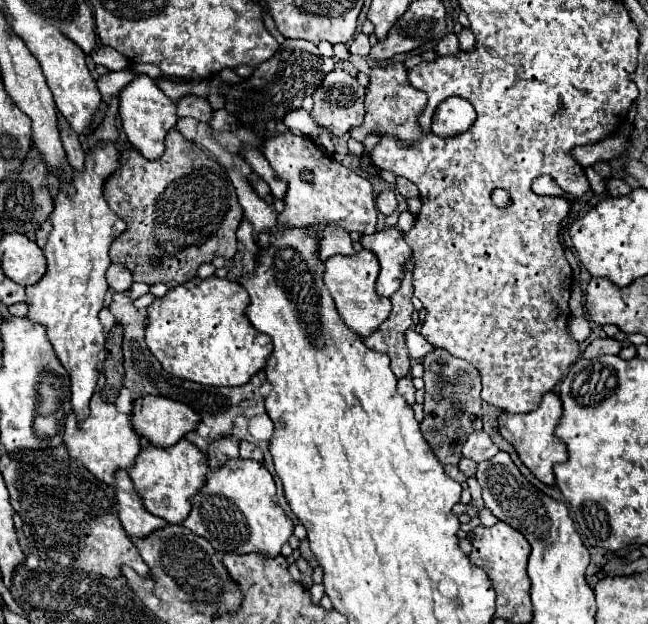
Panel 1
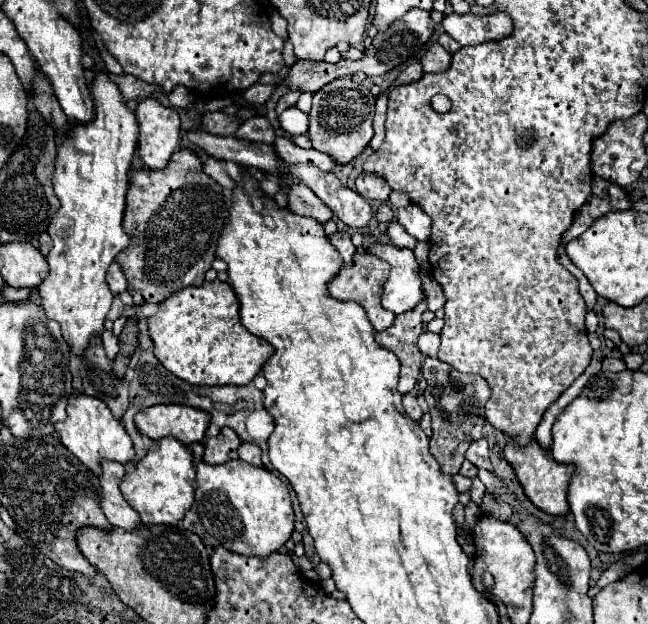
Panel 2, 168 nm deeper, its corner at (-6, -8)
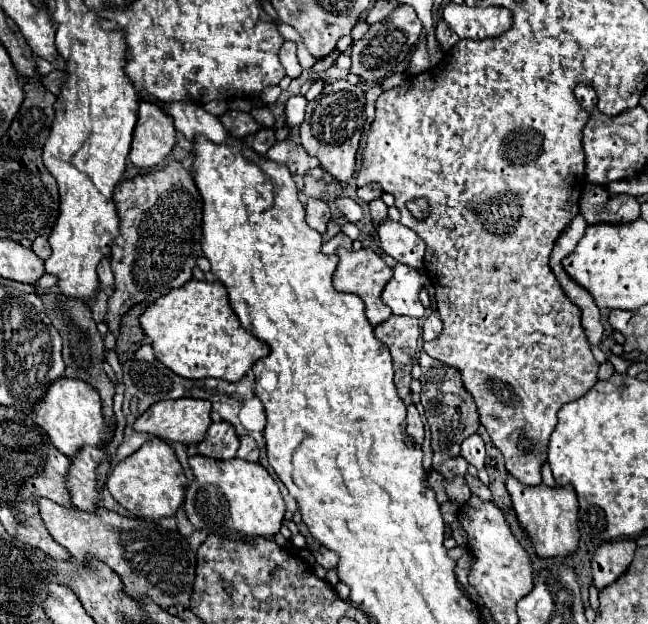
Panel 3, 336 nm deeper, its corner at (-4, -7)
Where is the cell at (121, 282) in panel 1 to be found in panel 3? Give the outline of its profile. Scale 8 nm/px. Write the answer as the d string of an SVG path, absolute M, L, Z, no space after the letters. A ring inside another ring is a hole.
M102 258L102 262L98 264L98 278L100 278L102 284L114 286L114 274L110 270L110 260L108 258Z

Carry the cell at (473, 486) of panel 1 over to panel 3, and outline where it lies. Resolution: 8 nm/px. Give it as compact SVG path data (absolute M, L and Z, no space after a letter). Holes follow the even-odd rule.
M466 474L464 478L466 478L466 482L468 482L468 486L470 486L472 494L480 496L482 500L490 500L490 498L492 498L492 494L490 494L488 486L484 486L484 484L482 484L482 482L480 482L476 476L472 476L472 474Z

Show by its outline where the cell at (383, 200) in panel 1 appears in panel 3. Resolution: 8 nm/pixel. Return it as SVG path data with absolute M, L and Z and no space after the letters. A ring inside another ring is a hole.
M376 198L370 202L370 214L372 214L372 220L374 222L380 222L386 218L386 212L388 212L388 206L382 202L382 198Z

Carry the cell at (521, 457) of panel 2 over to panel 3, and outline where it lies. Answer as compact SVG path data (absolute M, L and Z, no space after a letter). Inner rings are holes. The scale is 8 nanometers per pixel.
M508 474L506 488L516 512L516 518L520 522L520 528L526 532L528 540L534 546L534 552L538 558L560 558L560 556L572 556L578 550L578 502L576 492L572 486L560 486L560 488L548 488L544 484L526 488L522 486L514 476Z

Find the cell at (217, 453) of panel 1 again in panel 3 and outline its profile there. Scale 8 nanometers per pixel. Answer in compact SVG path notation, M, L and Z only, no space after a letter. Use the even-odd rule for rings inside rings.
M214 422L204 440L198 444L198 454L210 456L214 460L234 458L238 450L238 434L230 422Z

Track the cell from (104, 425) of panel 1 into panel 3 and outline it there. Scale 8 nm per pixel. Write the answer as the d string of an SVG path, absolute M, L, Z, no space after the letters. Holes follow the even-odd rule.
M58 378L52 382L40 402L34 404L36 424L46 430L50 442L66 456L76 454L82 446L104 446L104 440L112 436L112 430L106 426L102 416L102 404L98 392L78 378Z

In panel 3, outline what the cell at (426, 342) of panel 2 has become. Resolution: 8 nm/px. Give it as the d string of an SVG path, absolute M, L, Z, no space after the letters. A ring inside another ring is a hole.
M438 312L428 314L428 318L422 324L422 338L424 340L434 340L440 332L442 332L442 320L440 320Z

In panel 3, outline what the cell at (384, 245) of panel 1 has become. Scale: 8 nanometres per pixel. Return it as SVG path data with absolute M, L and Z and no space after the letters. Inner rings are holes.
M396 264L394 278L386 284L382 300L392 308L394 316L422 318L426 310L418 298L418 290L424 286L424 282L426 280L418 270L408 268L404 264Z

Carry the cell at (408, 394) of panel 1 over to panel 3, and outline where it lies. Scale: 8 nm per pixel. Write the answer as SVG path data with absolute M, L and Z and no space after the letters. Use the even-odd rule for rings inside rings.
M410 404L410 406L408 406L406 422L408 422L408 428L406 428L408 436L412 438L412 442L414 442L416 446L422 446L422 442L424 442L424 424L422 424L420 414L418 414L418 410L416 410L416 406L414 406L414 404Z

